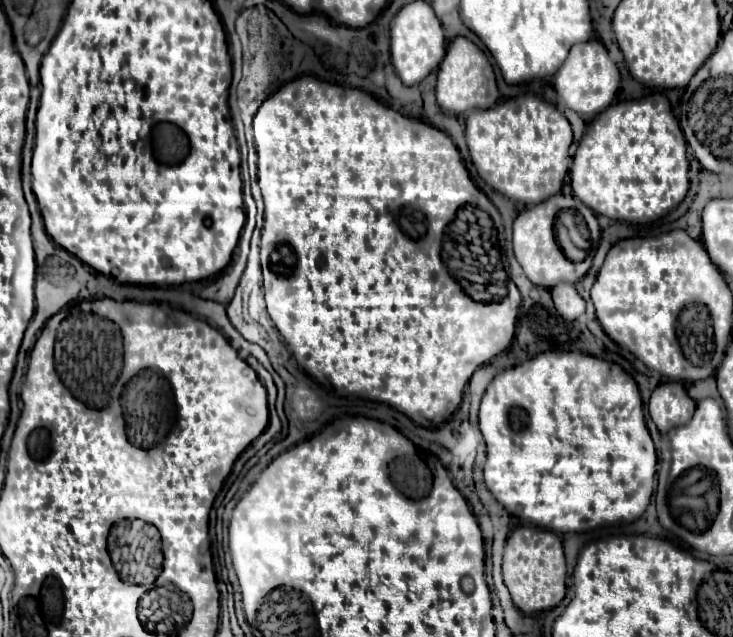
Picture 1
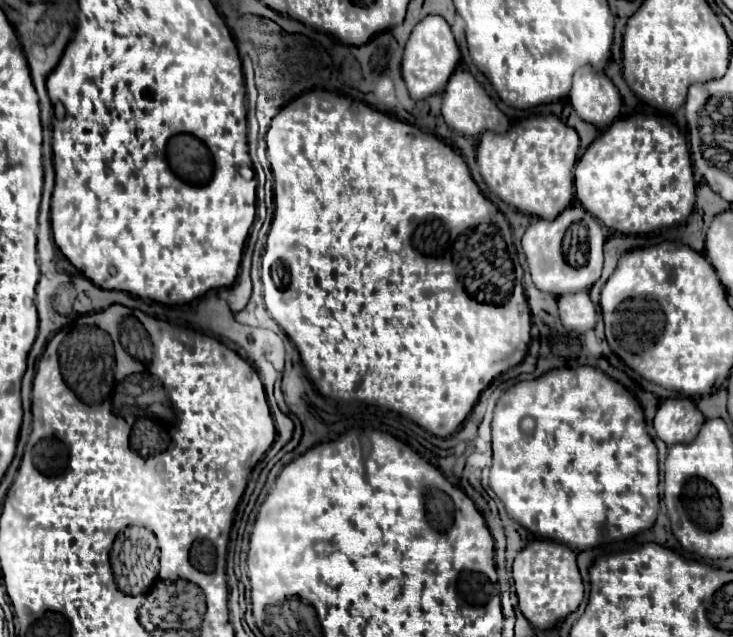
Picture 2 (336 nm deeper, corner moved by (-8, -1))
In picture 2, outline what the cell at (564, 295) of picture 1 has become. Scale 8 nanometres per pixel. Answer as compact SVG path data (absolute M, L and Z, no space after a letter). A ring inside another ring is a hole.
M586 291L558 297L558 309L560 321L568 327L568 331L584 333L596 325L596 309Z

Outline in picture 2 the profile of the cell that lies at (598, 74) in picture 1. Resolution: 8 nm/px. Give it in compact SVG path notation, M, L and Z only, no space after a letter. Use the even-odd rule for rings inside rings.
M582 67L574 75L570 91L570 103L574 111L598 129L608 127L620 113L620 93L614 83L592 67Z

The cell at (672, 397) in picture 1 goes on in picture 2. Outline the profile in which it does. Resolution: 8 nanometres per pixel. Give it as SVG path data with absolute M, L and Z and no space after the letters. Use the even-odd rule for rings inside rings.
M686 397L666 399L654 417L654 429L668 447L676 443L692 443L702 423L704 415L694 401Z

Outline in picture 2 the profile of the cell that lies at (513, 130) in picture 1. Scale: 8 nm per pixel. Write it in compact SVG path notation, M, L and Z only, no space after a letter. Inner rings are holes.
M538 115L516 122L502 135L492 131L482 133L476 161L488 189L496 193L504 203L516 207L520 213L536 215L542 219L556 219L556 215L560 215L560 211L564 211L564 207L568 207L572 201L572 193L574 193L572 171L578 159L578 147L580 147L580 139L572 127L562 123L556 115Z

